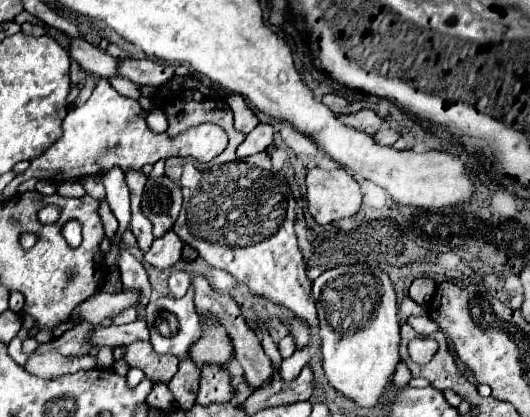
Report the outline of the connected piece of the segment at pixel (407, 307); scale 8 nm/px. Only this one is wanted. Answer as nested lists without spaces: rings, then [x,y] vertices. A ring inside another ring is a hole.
[[[406,296],[406,298],[402,298],[402,302],[400,302],[400,316],[402,316],[402,318],[408,318],[410,314],[420,316],[420,314],[424,314],[424,308],[418,306],[410,296]]]

